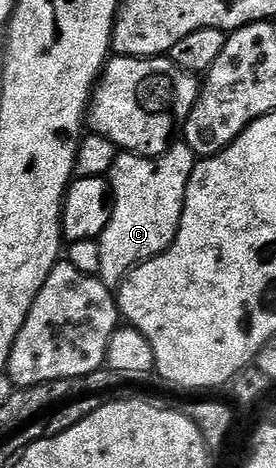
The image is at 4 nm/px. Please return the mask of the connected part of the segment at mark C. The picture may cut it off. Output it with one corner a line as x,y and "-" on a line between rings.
185,141
175,142
163,155
154,159
118,154
108,176
112,196
110,220
98,238
100,269
97,277
107,287
117,288
138,264
163,255
174,244
195,162
196,156

